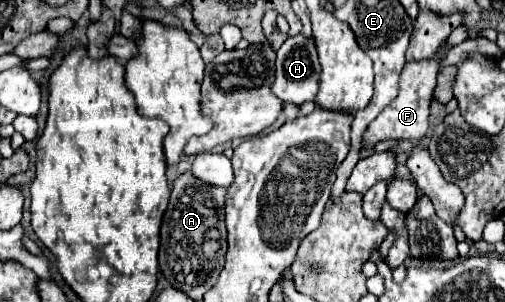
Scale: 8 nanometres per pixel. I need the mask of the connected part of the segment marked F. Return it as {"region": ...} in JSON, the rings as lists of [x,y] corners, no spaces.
{"region":[[[439,53],[431,57],[429,61],[419,61],[419,63],[407,63],[401,81],[399,81],[399,95],[383,109],[383,113],[367,127],[367,133],[363,133],[363,147],[365,149],[375,149],[377,143],[381,141],[397,141],[397,139],[409,139],[409,141],[419,141],[429,127],[429,105],[433,99],[433,89],[435,89],[435,77],[439,71]]]}

